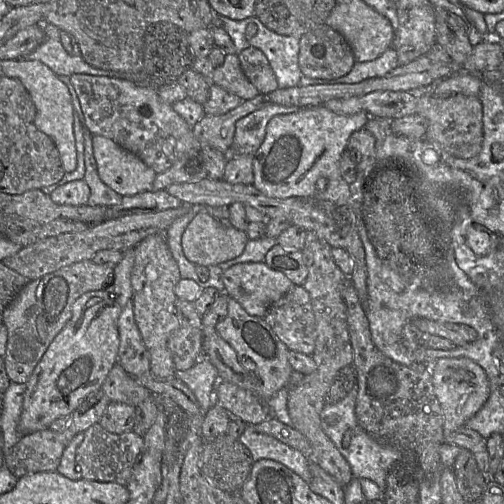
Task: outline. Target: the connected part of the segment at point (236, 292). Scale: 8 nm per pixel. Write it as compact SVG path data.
M263 262L231 266L221 275L226 293L251 316L264 318L269 308L294 284L280 271Z

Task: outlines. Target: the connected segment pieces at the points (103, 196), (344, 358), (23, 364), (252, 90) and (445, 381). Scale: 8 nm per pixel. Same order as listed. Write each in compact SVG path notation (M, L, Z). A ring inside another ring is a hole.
M86 127L84 134L84 181L90 188L90 196L86 205L88 206L112 206L121 203L123 196L106 185L99 177L96 160L93 154L93 134Z
M308 232L305 245L301 249L308 268L308 276L302 287L310 295L314 316L318 321L315 350L311 356L317 367L314 372L308 375L295 374L294 381L287 388L287 409L292 427L304 435L312 446L309 461L319 465L344 488L354 478L353 474L346 460L323 432L320 419L325 405L325 397L335 376L342 368L353 363L346 311L341 295L346 277L333 259L332 248L329 243L317 237L315 233Z
M91 259L84 260L29 281L16 295L2 314L2 322L7 328L7 348L4 355L4 366L9 380L13 383L26 384L35 366L47 350L55 336L71 318L74 302L84 293L101 290L107 287L114 275L115 264L96 264Z
M238 53L226 55L223 63L215 67L210 81L243 100L255 98L260 92L244 74Z
M443 358L430 365L434 393L443 414L444 437L463 427L486 403L490 385L485 371L468 358Z

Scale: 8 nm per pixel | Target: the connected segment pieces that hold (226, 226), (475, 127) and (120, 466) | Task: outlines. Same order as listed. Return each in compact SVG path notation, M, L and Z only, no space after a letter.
M198 211L182 234L181 246L190 262L208 267L241 255L248 239L246 231L237 229L228 219L221 220L206 212Z
M464 94L452 95L446 99L418 96L415 114L428 121L424 137L429 142L439 145L448 154L468 159L480 153L483 141L483 110L477 97Z
M95 423L84 432L84 439L78 446L75 455L76 471L85 480L115 482L127 485L133 466L144 446L144 437L133 430L121 434L105 430L100 423Z

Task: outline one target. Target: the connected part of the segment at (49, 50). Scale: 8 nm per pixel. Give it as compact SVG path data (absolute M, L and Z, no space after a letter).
M40 20L38 24L43 27L45 39L33 52L25 56L26 60L38 60L48 66L57 76L71 76L73 74L89 74L96 76L109 76L126 79L132 82L147 80L144 74L129 72L114 72L102 70L89 65L82 56L72 56L61 43L60 29L53 24Z

